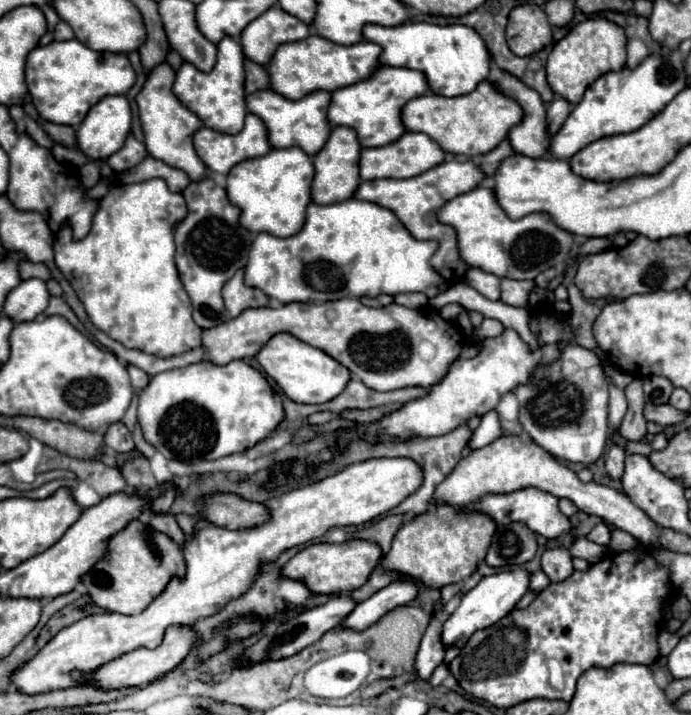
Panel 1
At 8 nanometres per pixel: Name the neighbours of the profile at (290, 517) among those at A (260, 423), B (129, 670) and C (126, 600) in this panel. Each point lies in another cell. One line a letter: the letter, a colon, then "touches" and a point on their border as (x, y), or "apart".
A: apart
B: touches (141, 647)
C: touches (159, 594)

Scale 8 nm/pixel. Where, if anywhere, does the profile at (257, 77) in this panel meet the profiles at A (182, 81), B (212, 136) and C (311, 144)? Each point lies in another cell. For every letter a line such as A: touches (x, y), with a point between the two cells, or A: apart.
A: touches (244, 76)
B: apart
C: touches (258, 90)

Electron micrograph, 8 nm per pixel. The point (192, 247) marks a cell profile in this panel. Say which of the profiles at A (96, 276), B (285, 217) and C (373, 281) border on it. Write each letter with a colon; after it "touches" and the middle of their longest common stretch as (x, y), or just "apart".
A: touches (176, 265)
B: touches (240, 211)
C: touches (250, 250)

